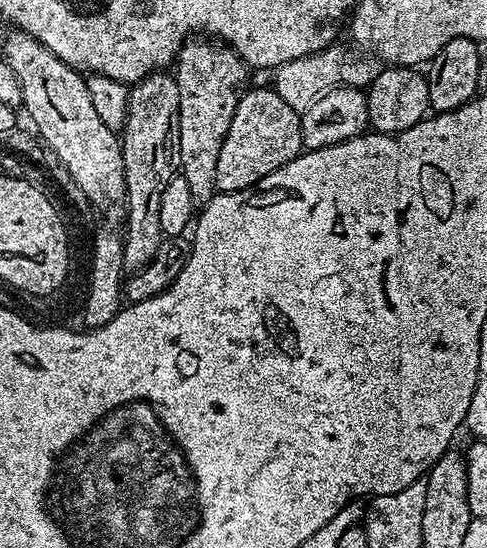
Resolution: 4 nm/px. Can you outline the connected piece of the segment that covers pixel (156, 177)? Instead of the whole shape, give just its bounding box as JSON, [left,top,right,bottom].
[120,72,180,272]

